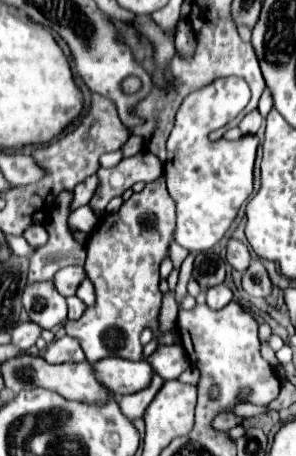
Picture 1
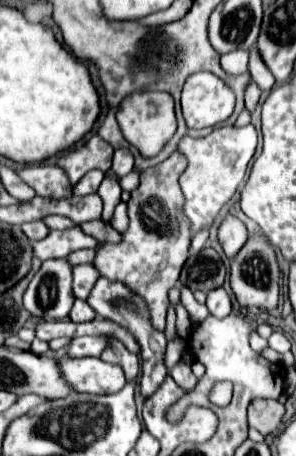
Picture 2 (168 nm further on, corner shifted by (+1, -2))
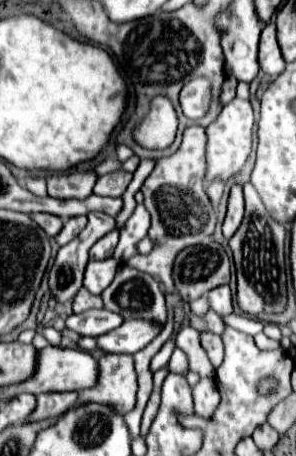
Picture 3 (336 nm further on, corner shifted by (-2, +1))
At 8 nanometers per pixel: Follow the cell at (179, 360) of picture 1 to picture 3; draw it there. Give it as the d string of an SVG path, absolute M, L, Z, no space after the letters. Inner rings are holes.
M204 377L200 379L194 387L192 387L192 397L194 397L194 411L200 417L210 417L212 411L218 407L220 403L220 395L218 389L214 385L212 379Z

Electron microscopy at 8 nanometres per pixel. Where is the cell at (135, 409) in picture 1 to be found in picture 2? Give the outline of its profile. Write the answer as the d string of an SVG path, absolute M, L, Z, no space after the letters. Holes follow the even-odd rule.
M99 278L97 284L93 286L93 292L89 294L87 302L101 318L109 318L109 320L117 322L119 326L127 328L129 332L133 332L133 338L137 340L137 344L141 348L141 394L143 394L143 398L149 398L161 386L161 382L167 374L167 368L163 362L167 340L165 340L165 334L151 324L151 314L149 314L145 300L139 294L135 294L133 290L129 290L123 282Z

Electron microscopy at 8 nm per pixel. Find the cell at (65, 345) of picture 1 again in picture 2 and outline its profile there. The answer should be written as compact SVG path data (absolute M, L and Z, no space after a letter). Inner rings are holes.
M81 336L73 338L73 344L67 348L65 354L73 358L81 356L101 356L101 352L109 346L109 338L95 338L95 336Z

